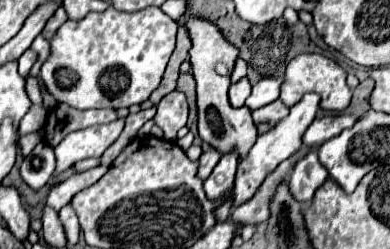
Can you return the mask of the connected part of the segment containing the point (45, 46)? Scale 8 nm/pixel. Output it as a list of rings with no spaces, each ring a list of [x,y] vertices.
[[[42,34],[32,42],[32,46],[30,46],[36,54],[38,54],[38,60],[36,60],[36,64],[34,64],[34,68],[32,68],[32,76],[36,76],[38,72],[40,72],[40,66],[46,62],[46,56],[50,54],[50,42],[48,40],[44,40],[42,38]]]

